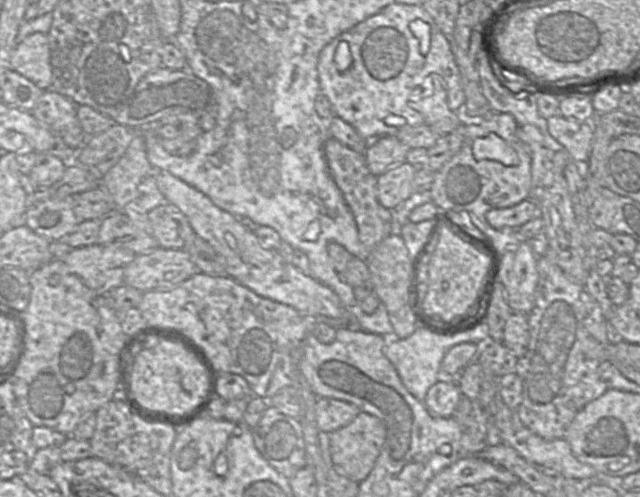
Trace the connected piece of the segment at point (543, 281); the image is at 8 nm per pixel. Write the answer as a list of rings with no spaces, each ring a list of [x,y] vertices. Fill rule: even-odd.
[[[546,255],[537,256],[538,283],[535,301],[527,316],[530,341],[527,353],[518,358],[514,372],[521,378],[522,402],[517,409],[521,422],[533,433],[545,440],[564,437],[576,414],[588,403],[602,396],[608,383],[598,374],[602,350],[613,340],[607,320],[598,302],[584,285],[569,279],[562,269]]]

